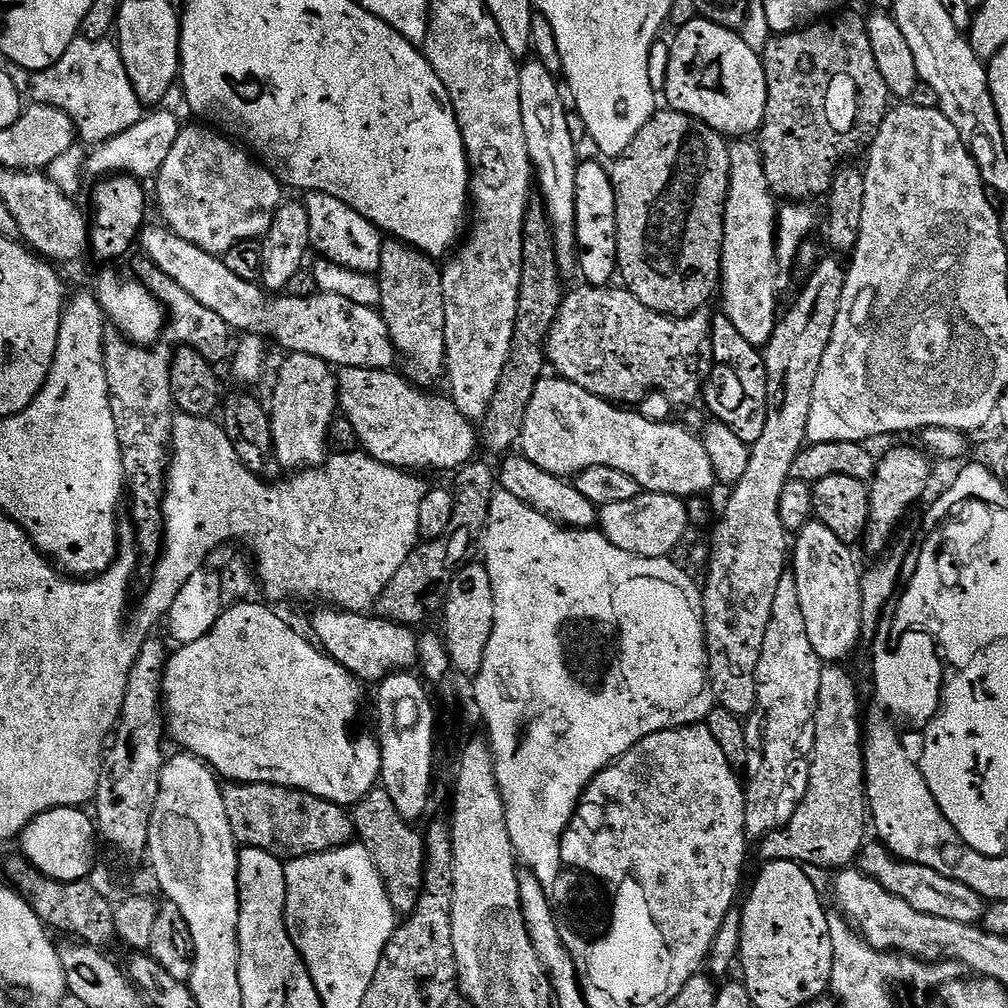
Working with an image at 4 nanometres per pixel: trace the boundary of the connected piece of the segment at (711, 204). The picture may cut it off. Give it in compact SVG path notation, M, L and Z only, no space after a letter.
M657 110L638 130L634 142L622 155L615 157L611 165L610 175L614 186L614 197L617 198L617 266L618 276L623 287L627 288L642 306L650 306L650 310L660 312L664 316L690 316L693 312L699 312L705 307L704 303L713 295L717 295L720 286L720 263L722 262L722 241L724 241L724 211L728 201L728 179L730 178L730 144L721 132L716 132L710 126L696 120L693 116L687 116L681 112L671 110Z

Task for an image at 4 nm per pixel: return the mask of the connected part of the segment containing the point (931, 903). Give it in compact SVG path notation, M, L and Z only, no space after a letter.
M879 842L865 843L860 849L858 868L878 881L890 894L902 898L902 902L908 902L922 914L930 914L934 918L950 918L963 924L979 925L983 921L986 901L974 890L970 890L970 886L962 886L921 864L900 860Z

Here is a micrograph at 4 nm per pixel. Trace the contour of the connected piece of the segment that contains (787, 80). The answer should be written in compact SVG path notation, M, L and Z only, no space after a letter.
M848 12L837 20L828 19L832 18L777 35L769 40L762 53L768 101L764 125L758 133L758 147L764 157L766 182L772 187L773 196L785 196L783 199L788 202L812 202L815 196L827 194L842 165L851 161L848 159L859 148L867 150L872 145L890 111L890 93L871 50L865 17Z

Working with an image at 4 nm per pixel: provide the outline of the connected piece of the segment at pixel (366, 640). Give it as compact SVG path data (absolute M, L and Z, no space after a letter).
M331 606L321 609L321 612L312 616L311 635L327 655L338 661L357 680L369 680L372 686L376 686L394 672L407 672L417 667L420 642L417 633L412 633L415 631L411 627L393 624L391 620L375 614L346 612Z

